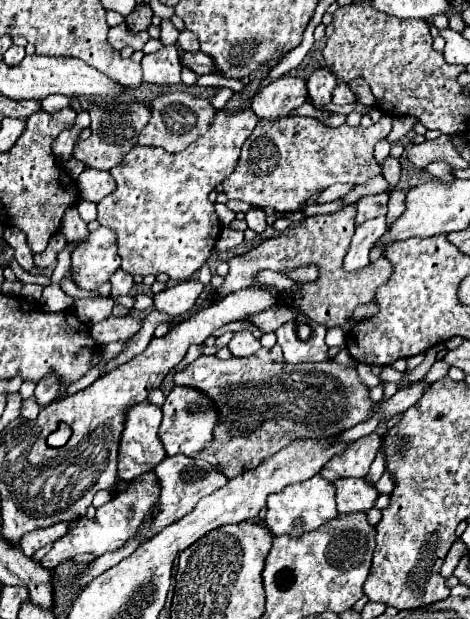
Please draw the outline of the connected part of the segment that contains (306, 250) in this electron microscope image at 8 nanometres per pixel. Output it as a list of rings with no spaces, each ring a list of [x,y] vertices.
[[[346,205],[344,209],[330,213],[330,215],[312,215],[296,223],[294,227],[286,229],[282,235],[266,239],[262,245],[256,249],[234,257],[228,261],[230,269],[228,275],[224,277],[222,287],[214,289],[204,301],[202,309],[210,307],[212,303],[218,303],[218,299],[224,299],[230,293],[236,293],[240,289],[256,285],[258,271],[270,269],[270,271],[290,271],[296,267],[306,267],[308,263],[320,267],[320,279],[316,283],[296,283],[296,289],[290,293],[280,293],[280,299],[284,301],[286,307],[312,317],[316,323],[324,327],[342,327],[344,331],[350,331],[354,325],[352,321],[352,311],[356,305],[362,303],[372,303],[376,289],[388,281],[392,275],[392,265],[386,261],[386,257],[381,256],[377,261],[369,263],[360,271],[344,271],[344,255],[348,251],[350,239],[352,239],[352,229],[354,229],[354,215],[356,209],[354,205]]]

